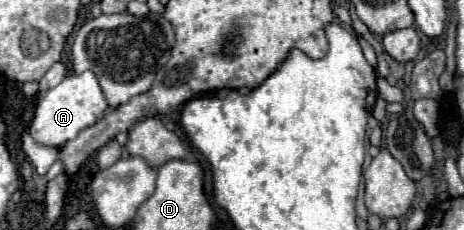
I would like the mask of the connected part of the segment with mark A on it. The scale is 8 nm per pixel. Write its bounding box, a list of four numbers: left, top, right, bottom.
[29,72,109,148]

